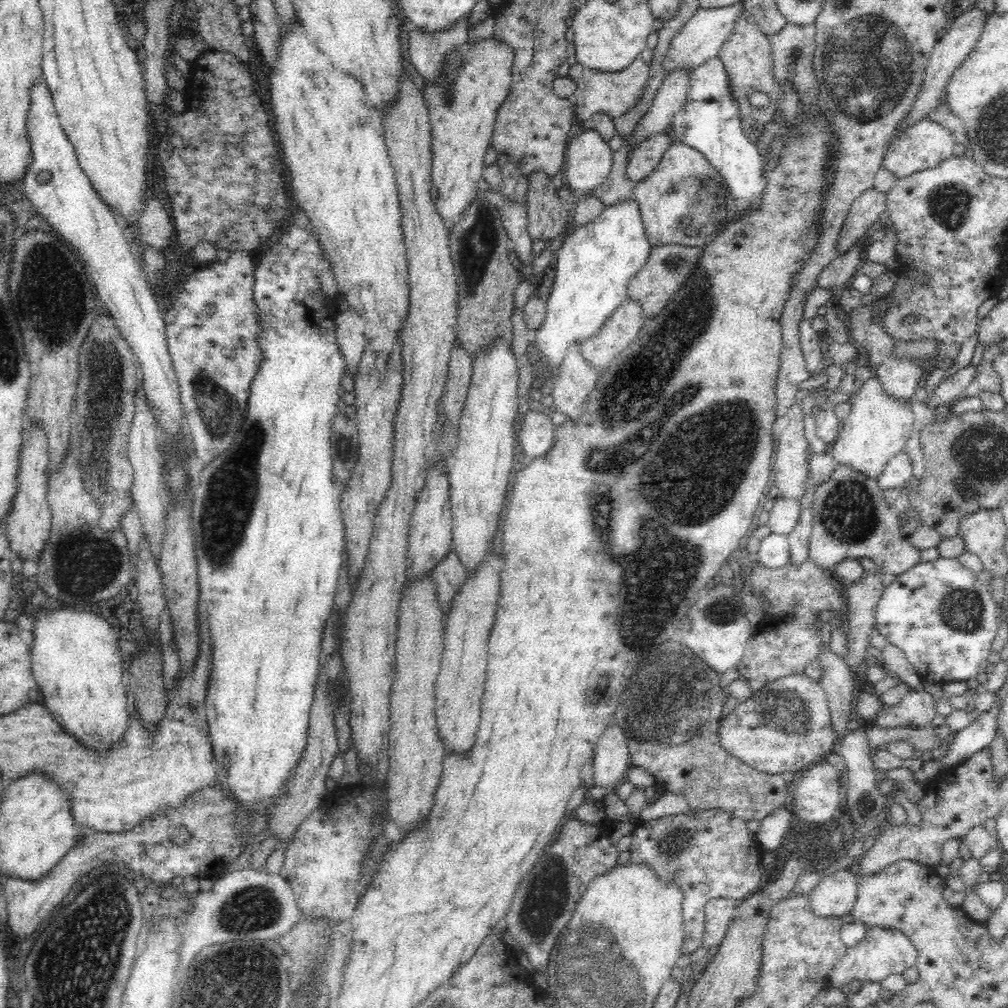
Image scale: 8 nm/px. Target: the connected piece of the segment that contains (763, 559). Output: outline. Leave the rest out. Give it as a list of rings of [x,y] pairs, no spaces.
[[[770,533],[758,540],[754,551],[758,562],[767,568],[779,569],[790,565],[791,546],[787,535]]]

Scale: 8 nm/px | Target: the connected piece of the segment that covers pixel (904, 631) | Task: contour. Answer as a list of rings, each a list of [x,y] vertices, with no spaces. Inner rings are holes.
[[[939,557],[935,562],[920,562],[886,587],[875,611],[875,628],[887,642],[902,650],[910,664],[931,682],[948,683],[983,676],[983,666],[990,656],[990,646],[998,629],[998,606],[990,587],[956,558]]]

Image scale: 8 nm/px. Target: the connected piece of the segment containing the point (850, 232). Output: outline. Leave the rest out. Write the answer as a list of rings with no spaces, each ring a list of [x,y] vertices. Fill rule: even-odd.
[[[873,186],[856,198],[846,215],[846,222],[837,242],[839,257],[854,246],[856,240],[863,240],[867,236],[867,231],[879,221],[880,214],[886,207],[887,193],[880,192]]]

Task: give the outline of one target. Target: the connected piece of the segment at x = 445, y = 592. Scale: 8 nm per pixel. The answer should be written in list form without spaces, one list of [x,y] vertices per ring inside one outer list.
[[[453,549],[448,553],[430,573],[437,586],[438,602],[445,613],[450,610],[450,602],[454,600],[454,594],[458,592],[458,586],[462,586],[467,574],[466,567],[460,563]]]

